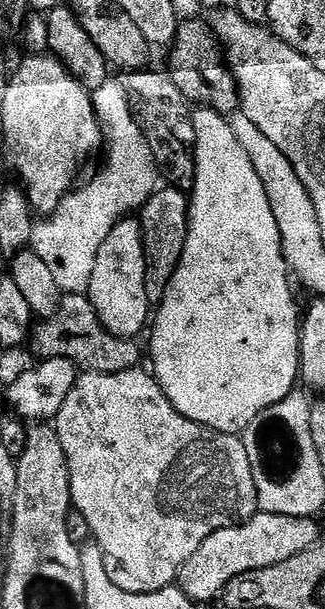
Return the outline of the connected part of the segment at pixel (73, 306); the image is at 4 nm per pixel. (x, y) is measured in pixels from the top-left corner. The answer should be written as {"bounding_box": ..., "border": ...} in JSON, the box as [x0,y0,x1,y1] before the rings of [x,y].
{"bounding_box":[29,295,140,373],"border":[[[63,295],[59,300],[59,310],[54,315],[44,318],[34,324],[29,340],[29,348],[40,360],[52,359],[53,357],[65,357],[75,363],[76,368],[83,373],[121,373],[133,371],[140,366],[139,347],[135,339],[118,339],[110,335],[101,325],[97,313],[93,309],[90,298],[87,295]]]}

